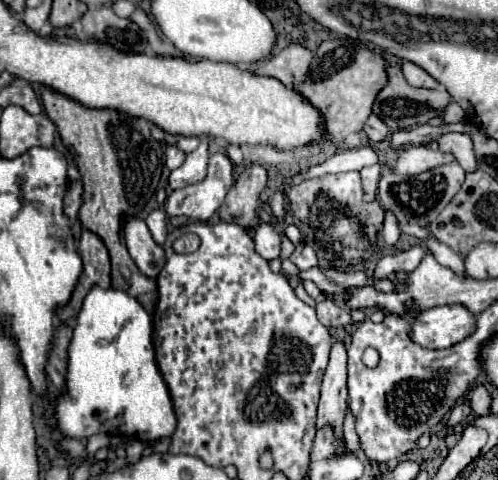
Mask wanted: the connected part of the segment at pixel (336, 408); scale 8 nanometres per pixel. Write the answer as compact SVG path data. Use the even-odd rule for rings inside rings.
M342 342L332 344L330 362L322 380L322 396L318 404L318 420L316 428L332 426L336 438L342 438L344 416L348 408L348 394L346 394L346 346Z

